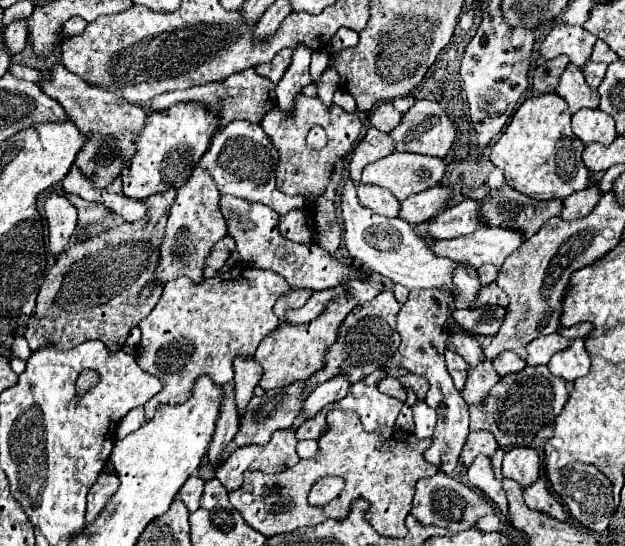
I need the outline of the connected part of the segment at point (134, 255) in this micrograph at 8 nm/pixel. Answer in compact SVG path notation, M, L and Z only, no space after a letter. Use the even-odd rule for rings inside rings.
M175 188L155 194L145 200L147 214L141 220L123 222L119 226L107 228L97 236L89 236L81 242L75 242L67 252L61 252L57 256L55 266L49 270L39 290L35 314L29 318L29 324L25 330L25 338L29 342L31 352L37 352L43 346L75 348L85 340L101 340L103 344L107 344L109 352L117 352L125 344L129 330L135 328L155 308L161 296L163 286L159 286L155 280L155 264L159 264L159 244L163 242L165 222L173 200L175 200ZM145 284L157 284L151 296L141 296L141 290Z

